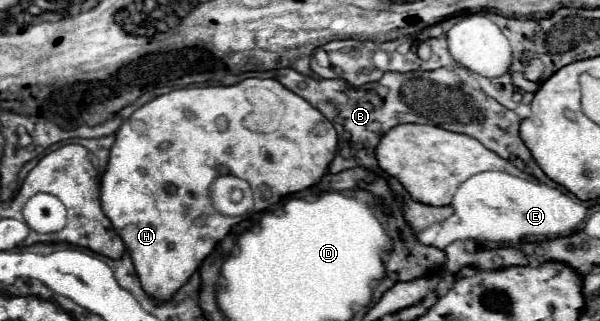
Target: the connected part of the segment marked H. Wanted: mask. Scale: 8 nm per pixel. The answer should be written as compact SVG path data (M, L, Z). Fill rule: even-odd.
M245 79L231 86L177 87L171 93L155 97L147 105L139 107L117 131L109 165L100 178L101 209L127 247L143 291L155 301L165 303L187 283L187 279L197 271L201 261L214 250L215 245L243 220L242 217L221 215L215 211L209 197L209 187L217 177L235 175L245 179L251 188L263 185L270 187L272 205L291 193L317 185L327 173L335 153L337 133L333 123L305 99L277 83L276 79ZM251 87L273 91L285 105L277 131L255 133L245 127L245 119L249 119L251 111L245 91Z

